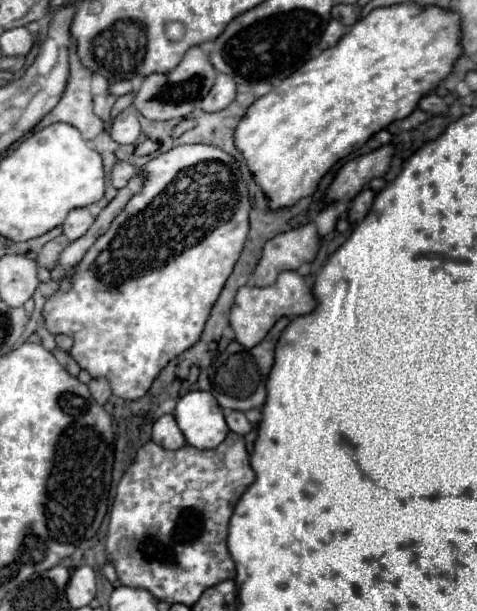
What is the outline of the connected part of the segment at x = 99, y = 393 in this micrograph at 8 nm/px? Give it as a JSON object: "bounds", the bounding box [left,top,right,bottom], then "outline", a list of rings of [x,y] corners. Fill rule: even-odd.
{"bounds":[88,377,112,405],"outline":[[[96,377],[96,379],[92,379],[92,381],[88,383],[88,387],[90,387],[92,397],[94,397],[100,405],[104,405],[104,403],[108,401],[108,397],[112,395],[112,391],[110,391],[110,383],[108,383],[104,377]]]}

